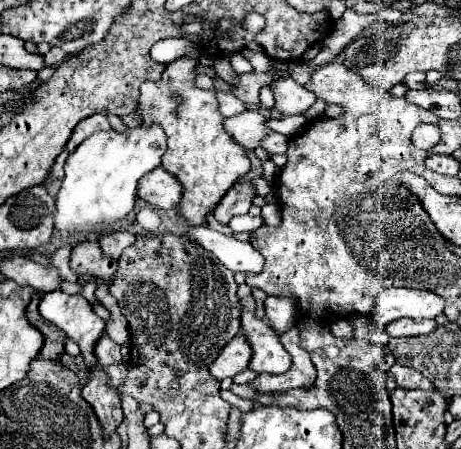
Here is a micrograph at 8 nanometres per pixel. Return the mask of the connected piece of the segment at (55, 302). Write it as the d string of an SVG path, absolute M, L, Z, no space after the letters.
M61 291L45 293L39 303L39 313L65 331L69 339L77 341L81 355L87 361L93 357L93 347L105 331L105 321L93 313L85 297L67 295Z

